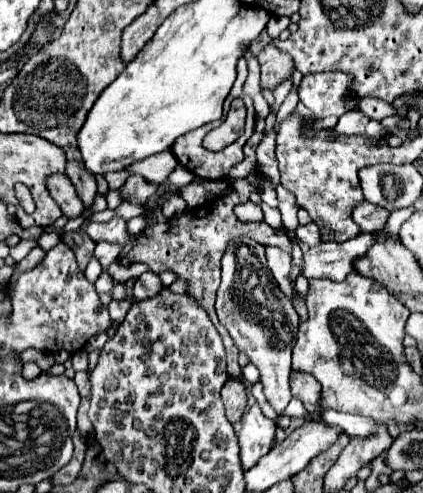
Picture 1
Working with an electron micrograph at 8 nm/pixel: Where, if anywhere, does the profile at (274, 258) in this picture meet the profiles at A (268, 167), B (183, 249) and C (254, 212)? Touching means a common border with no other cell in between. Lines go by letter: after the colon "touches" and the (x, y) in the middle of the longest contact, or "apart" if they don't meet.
A: apart
B: touches (278, 247)
C: apart

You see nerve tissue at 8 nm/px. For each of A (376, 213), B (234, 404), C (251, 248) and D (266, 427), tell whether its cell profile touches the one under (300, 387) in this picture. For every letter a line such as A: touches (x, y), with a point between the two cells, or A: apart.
A: apart
B: apart
C: touches (289, 385)
D: apart

